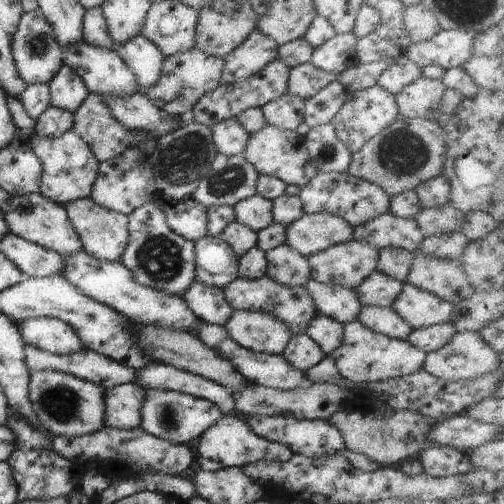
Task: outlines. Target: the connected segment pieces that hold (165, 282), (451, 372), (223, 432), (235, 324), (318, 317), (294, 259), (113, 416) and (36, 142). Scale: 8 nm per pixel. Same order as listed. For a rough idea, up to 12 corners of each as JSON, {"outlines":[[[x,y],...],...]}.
{"outlines":[[[159,204],[127,216],[120,263],[133,280],[183,296],[195,244],[173,232]],[[478,333],[452,336],[423,371],[451,381],[495,372],[500,354]],[[238,413],[196,442],[202,471],[285,462],[284,444],[258,437]],[[233,310],[223,328],[236,345],[282,355],[293,338],[283,321]],[[316,312],[305,334],[326,356],[341,345],[343,325]],[[286,244],[265,252],[267,276],[305,286],[308,257]],[[138,384],[103,390],[106,427],[141,426],[145,390]],[[74,128],[31,133],[39,194],[64,206],[91,197],[99,163]]]}

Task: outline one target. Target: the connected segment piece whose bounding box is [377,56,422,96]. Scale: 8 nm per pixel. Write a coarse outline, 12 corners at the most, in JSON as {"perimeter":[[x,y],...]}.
{"perimeter":[[398,56],[377,84],[396,96],[416,81],[421,68]]}

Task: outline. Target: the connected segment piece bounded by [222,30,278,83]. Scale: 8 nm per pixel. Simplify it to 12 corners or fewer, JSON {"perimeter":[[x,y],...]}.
{"perimeter":[[254,30],[224,60],[222,83],[253,76],[278,46]]}

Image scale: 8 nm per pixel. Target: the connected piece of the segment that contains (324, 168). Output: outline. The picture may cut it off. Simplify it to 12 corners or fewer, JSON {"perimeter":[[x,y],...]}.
{"perimeter":[[330,123],[310,129],[305,148],[318,173],[345,173],[352,153]]}

